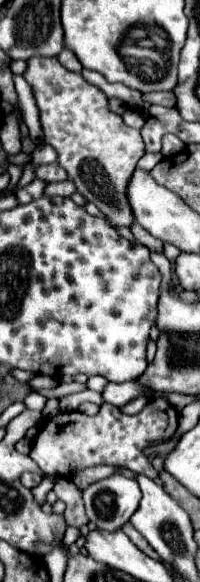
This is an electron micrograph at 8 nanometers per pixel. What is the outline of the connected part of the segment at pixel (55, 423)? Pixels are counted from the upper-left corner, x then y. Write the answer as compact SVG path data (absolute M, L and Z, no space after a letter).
M164 399L150 401L136 415L124 415L118 407L104 403L94 417L84 415L80 411L66 411L48 419L34 439L30 457L38 463L38 467L46 475L54 473L60 477L70 477L76 469L106 463L126 467L132 469L134 473L156 479L158 471L150 465L142 449L150 441L172 437L176 427L178 427L178 411Z

